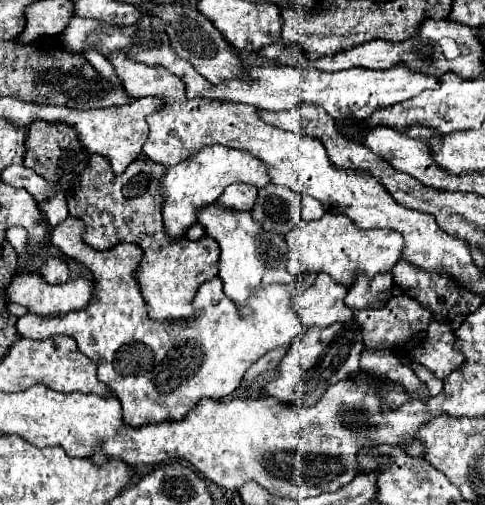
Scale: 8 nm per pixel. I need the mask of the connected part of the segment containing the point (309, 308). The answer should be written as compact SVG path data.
M320 273L310 287L294 291L294 307L300 315L302 327L326 329L332 323L350 323L354 311L344 305L346 291L330 275Z

